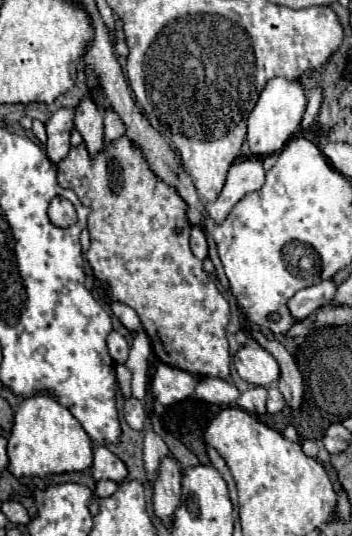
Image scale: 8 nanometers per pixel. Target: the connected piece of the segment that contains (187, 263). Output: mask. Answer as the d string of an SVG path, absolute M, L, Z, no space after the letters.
M126 135L112 143L104 143L102 151L94 157L86 151L84 143L70 147L68 157L58 163L58 183L66 189L72 189L82 205L90 209L88 233L92 247L88 249L86 259L92 267L92 273L96 279L110 285L114 301L130 305L138 313L156 357L162 363L186 369L198 377L224 377L230 381L230 353L226 341L230 305L220 295L210 275L202 269L202 261L192 255L186 203L178 191L174 191L174 187L168 183L162 183L162 179L158 179L150 167L146 167L142 151L138 151L138 147L134 147Z

